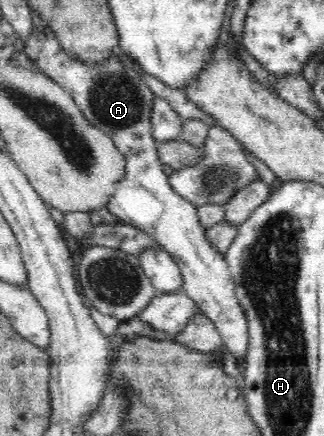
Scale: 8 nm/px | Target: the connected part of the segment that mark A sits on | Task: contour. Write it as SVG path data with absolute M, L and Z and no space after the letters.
M33 29L25 44L24 53L40 72L50 76L72 95L82 110L83 117L93 127L108 134L116 148L124 154L124 179L112 186L113 193L109 194L107 203L108 211L121 223L133 225L152 236L155 243L170 254L181 271L182 291L196 302L201 313L214 322L227 350L236 358L244 357L248 353L248 318L236 297L235 283L228 263L224 255L216 251L206 238L197 207L172 189L168 182L169 176L162 170L163 163L159 160L150 122L156 95L140 78L137 67L119 52L115 52L102 65L82 63L68 56L48 29L44 32Z

